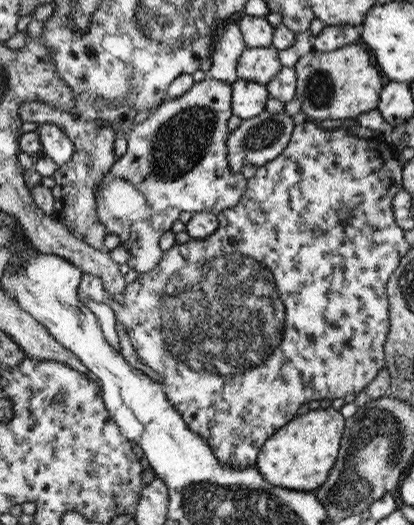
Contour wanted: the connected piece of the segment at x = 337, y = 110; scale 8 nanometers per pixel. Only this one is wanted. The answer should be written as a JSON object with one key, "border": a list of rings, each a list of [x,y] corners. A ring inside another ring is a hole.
{"border":[[[361,43],[329,52],[312,50],[301,57],[294,67],[297,79],[296,98],[301,103],[301,112],[311,121],[355,119],[359,114],[378,108],[383,80],[367,50],[361,48]]]}

